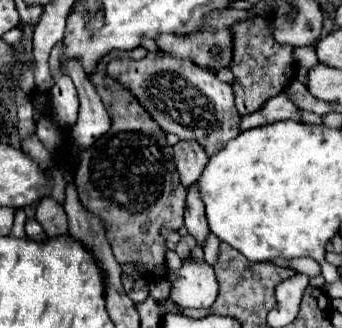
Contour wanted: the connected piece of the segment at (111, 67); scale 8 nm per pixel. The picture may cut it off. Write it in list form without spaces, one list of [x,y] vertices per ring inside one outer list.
[[[148,52],[142,60],[114,58],[108,62],[106,72],[118,80],[142,104],[150,118],[164,130],[174,132],[180,140],[196,140],[208,156],[214,156],[238,132],[240,114],[234,108],[232,86],[218,80],[210,70],[186,58],[174,58],[166,52]]]

